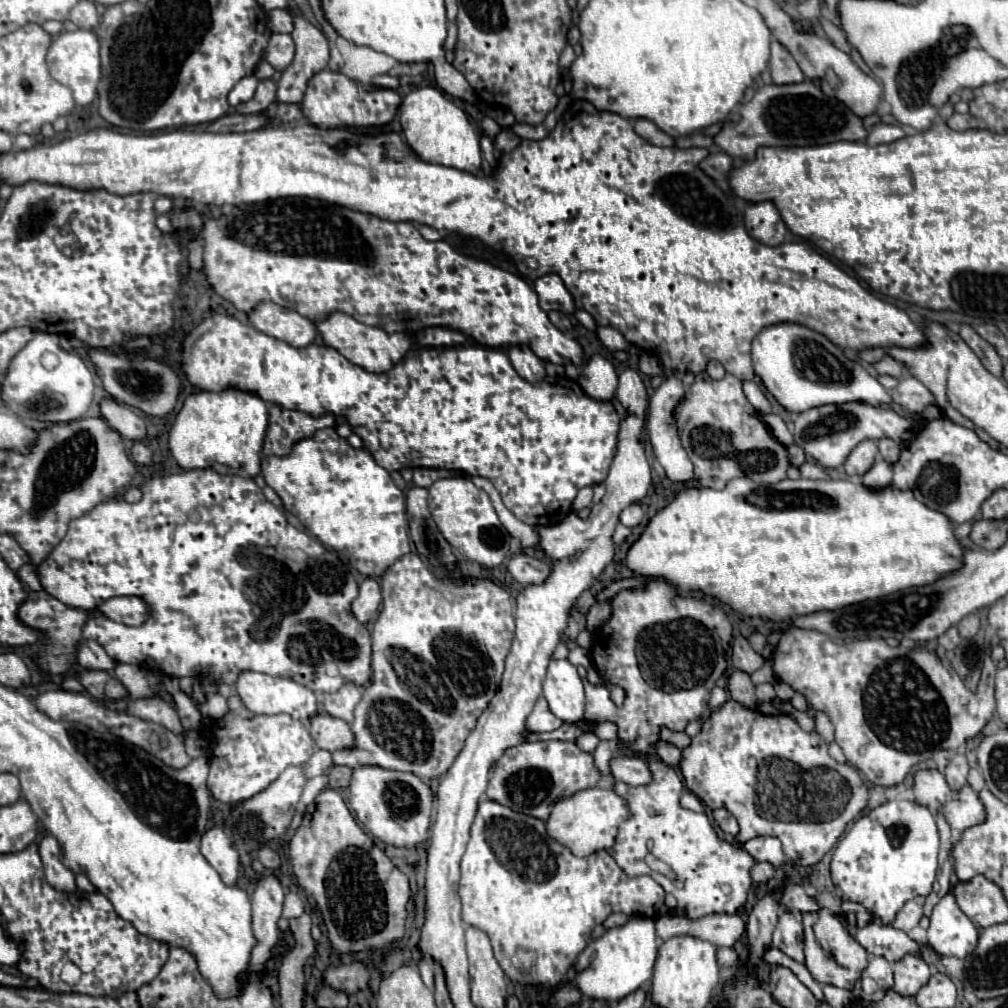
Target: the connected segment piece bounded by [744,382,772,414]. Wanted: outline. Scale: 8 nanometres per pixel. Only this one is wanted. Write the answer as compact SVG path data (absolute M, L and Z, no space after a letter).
M744 382L744 390L746 390L746 396L750 398L750 404L762 412L762 414L772 414L772 406L768 402L768 398L762 394L762 390L754 384L754 382Z

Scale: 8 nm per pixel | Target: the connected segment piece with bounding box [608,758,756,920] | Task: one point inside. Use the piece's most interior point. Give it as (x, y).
(715, 873)

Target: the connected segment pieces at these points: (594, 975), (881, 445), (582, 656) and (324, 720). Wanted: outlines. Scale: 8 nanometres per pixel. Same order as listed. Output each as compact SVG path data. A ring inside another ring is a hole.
M632 916L624 926L606 930L598 940L592 940L576 962L576 984L584 996L596 1000L618 1002L624 996L636 992L644 982L652 978L656 960L656 928L652 918Z
M882 438L882 440L878 440L878 450L880 450L880 454L882 454L882 458L884 458L886 462L894 464L894 462L898 460L900 446L898 446L894 440L890 440L890 438Z
M576 646L576 648L572 648L572 650L570 650L568 660L570 660L572 664L580 664L580 666L592 666L590 652L588 652L588 650L582 650L580 646Z
M316 714L310 720L310 734L322 750L336 752L354 746L354 734L348 722L332 718L330 714Z

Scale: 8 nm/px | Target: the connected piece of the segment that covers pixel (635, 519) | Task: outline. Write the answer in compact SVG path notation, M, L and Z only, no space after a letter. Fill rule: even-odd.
M630 504L630 506L626 506L626 508L622 510L622 514L620 514L620 522L622 522L624 526L628 526L628 528L640 524L642 518L644 518L644 512L642 512L640 504Z

